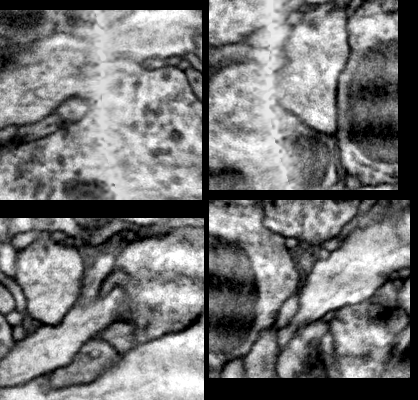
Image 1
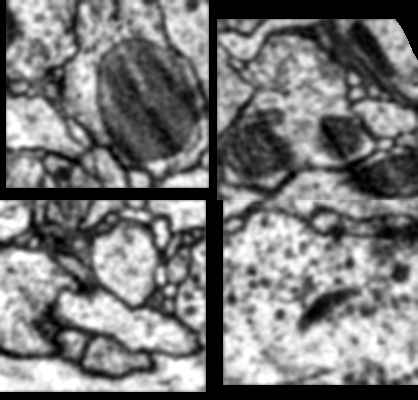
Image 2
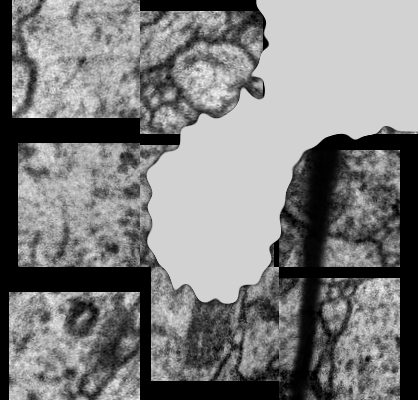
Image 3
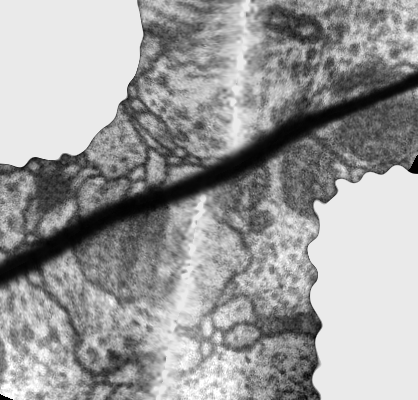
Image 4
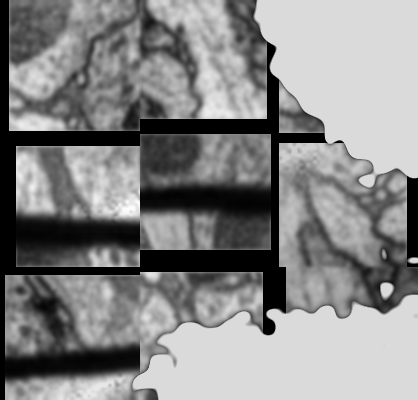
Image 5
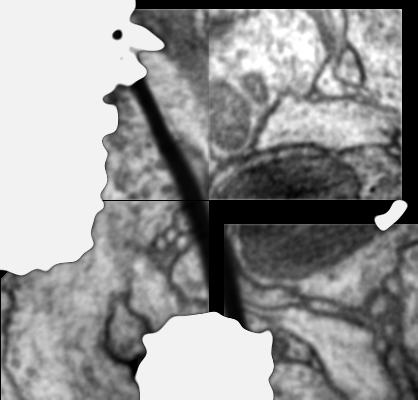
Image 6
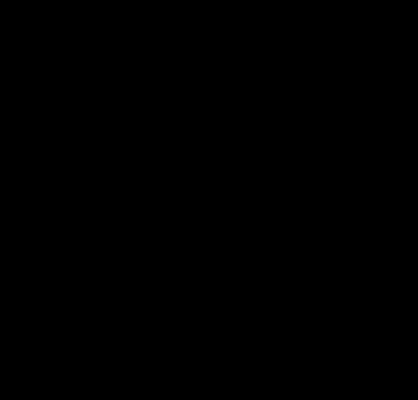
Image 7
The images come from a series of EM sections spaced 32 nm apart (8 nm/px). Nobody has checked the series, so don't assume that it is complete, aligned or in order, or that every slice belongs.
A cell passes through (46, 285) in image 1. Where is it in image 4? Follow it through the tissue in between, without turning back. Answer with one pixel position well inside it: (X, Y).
(109, 140)

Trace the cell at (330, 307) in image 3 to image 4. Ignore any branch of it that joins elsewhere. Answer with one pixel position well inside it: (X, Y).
(240, 336)

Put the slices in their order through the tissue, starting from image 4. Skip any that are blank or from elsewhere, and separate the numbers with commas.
4, 5, 1, 2, 6, 3

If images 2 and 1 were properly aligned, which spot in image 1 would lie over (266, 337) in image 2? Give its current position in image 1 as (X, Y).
(146, 184)

